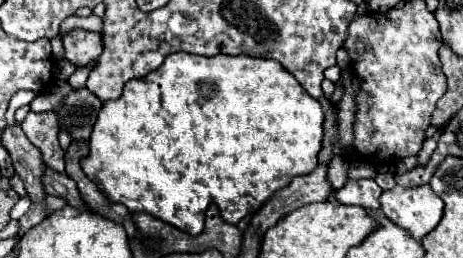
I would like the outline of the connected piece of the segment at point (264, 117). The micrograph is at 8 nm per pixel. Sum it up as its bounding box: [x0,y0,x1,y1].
[82,52,324,236]

